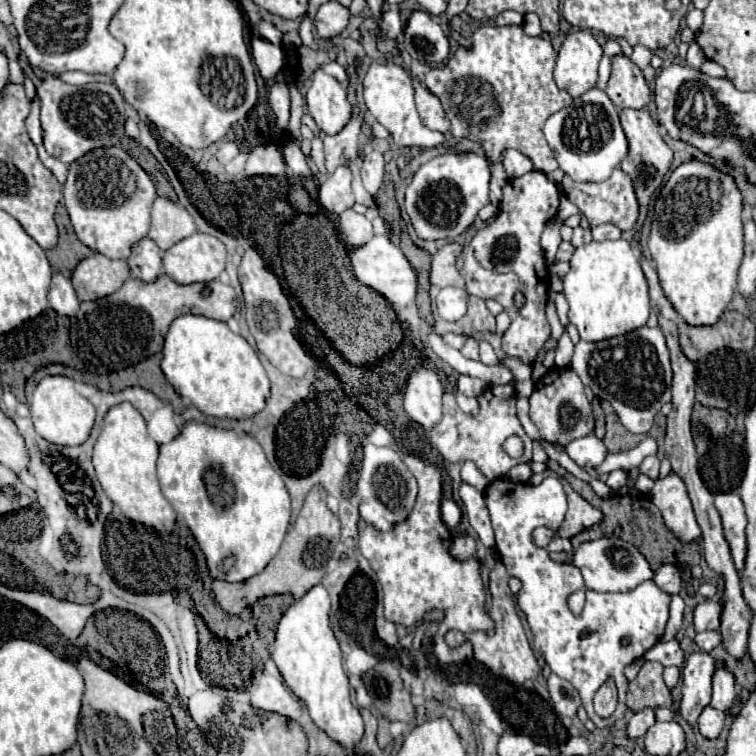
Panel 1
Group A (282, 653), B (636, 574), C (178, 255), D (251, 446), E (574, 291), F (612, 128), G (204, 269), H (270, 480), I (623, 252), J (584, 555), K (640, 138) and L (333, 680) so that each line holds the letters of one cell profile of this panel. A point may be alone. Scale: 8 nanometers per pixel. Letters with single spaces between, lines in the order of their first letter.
A L
B J
C G
D H
E I
F
K

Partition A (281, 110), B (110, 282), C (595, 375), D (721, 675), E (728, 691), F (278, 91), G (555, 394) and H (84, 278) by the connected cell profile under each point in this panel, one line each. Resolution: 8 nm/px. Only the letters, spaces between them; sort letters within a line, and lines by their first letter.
A F
B H
C
D E
G

